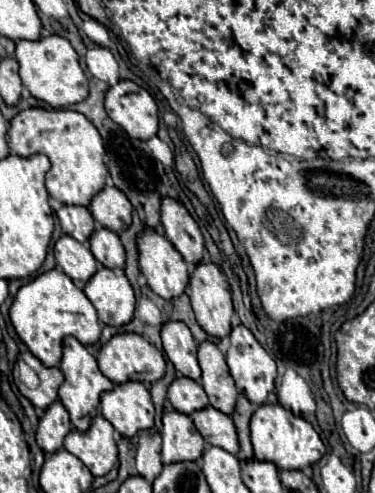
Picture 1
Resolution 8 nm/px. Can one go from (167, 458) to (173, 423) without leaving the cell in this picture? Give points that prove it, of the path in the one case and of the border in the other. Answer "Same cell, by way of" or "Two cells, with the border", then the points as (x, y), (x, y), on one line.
Same cell, by way of (168, 454)

